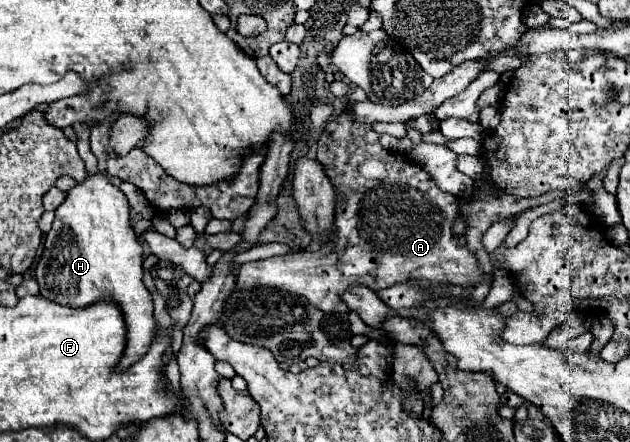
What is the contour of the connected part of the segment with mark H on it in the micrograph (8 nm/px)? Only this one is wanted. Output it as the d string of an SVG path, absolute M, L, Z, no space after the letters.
M106 172L88 174L82 182L72 186L66 192L64 202L56 208L56 220L52 230L44 238L44 252L36 266L36 280L40 284L40 296L64 304L64 306L86 306L96 302L98 298L116 298L126 314L128 324L128 344L126 354L118 366L118 370L126 370L134 364L142 354L146 354L152 338L154 338L154 316L152 316L152 296L142 284L142 246L136 240L134 230L130 230L130 206L124 192L110 182Z

